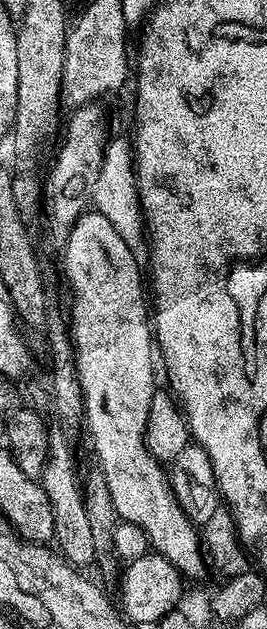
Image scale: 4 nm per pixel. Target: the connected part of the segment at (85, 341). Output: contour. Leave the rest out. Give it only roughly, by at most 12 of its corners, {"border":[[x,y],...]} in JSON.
{"border":[[93,209],[64,254],[84,431],[119,520],[187,580],[199,528],[146,444],[139,260]]}

